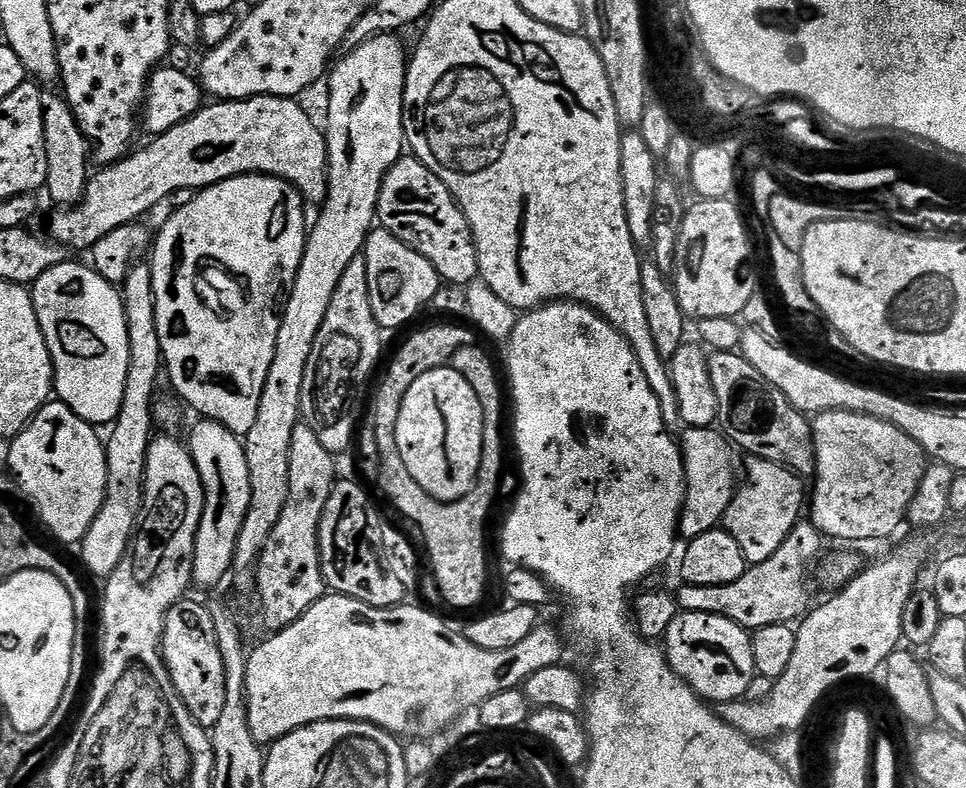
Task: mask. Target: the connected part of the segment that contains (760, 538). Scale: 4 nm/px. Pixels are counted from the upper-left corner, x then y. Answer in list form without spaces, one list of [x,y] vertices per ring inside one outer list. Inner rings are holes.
[[[757,456],[747,461],[744,468],[744,485],[735,489],[735,496],[724,514],[722,527],[742,546],[742,554],[749,565],[761,564],[786,542],[796,525],[801,523],[800,511],[806,508],[806,484],[789,468],[766,462]]]

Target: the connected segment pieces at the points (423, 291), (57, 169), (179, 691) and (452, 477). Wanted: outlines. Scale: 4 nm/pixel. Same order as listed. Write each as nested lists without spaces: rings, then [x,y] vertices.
[[[373,227],[364,243],[363,256],[366,258],[366,274],[370,286],[370,306],[381,329],[400,328],[408,324],[420,311],[431,305],[435,292],[442,285],[441,278],[406,242],[402,242],[385,228]]]
[[[54,90],[43,91],[43,140],[46,146],[47,182],[45,193],[57,203],[58,206],[71,206],[79,203],[84,196],[84,188],[90,175],[90,146],[81,133],[73,116],[68,101]]]
[[[183,598],[168,612],[164,623],[164,642],[162,651],[164,663],[168,665],[168,673],[176,687],[176,695],[182,698],[182,702],[192,711],[192,716],[206,730],[211,730],[218,718],[221,717],[222,706],[226,701],[226,674],[224,673],[222,653],[218,648],[218,638],[215,637],[214,619],[203,603],[195,604],[191,598]]]
[[[452,366],[434,368],[422,374],[406,391],[398,414],[394,448],[402,454],[406,470],[435,500],[462,498],[481,475],[483,410],[466,378]]]

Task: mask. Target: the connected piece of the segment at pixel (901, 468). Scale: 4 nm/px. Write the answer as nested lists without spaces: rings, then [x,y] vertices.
[[[821,412],[811,421],[812,445],[816,451],[816,471],[814,481],[816,485],[810,488],[810,512],[812,516],[810,522],[825,537],[833,536],[836,540],[884,540],[887,536],[892,536],[900,528],[900,523],[905,523],[908,515],[908,507],[918,490],[918,482],[922,478],[926,467],[926,457],[924,451],[917,446],[902,430],[895,428],[890,422],[882,422],[873,416],[858,414],[857,412]]]

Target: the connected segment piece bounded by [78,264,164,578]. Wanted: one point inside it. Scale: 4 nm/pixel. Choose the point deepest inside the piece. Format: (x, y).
(107, 543)

